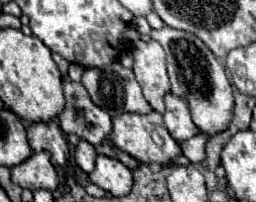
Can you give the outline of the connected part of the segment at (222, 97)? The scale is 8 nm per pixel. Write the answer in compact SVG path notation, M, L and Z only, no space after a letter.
M165 26L161 30L153 30L151 38L155 38L165 48L171 92L189 104L191 118L199 128L199 132L207 136L215 136L227 130L233 120L235 102L225 66L211 54L211 50L207 50L207 46L203 46L199 38L195 38L195 34L187 34L183 30Z

